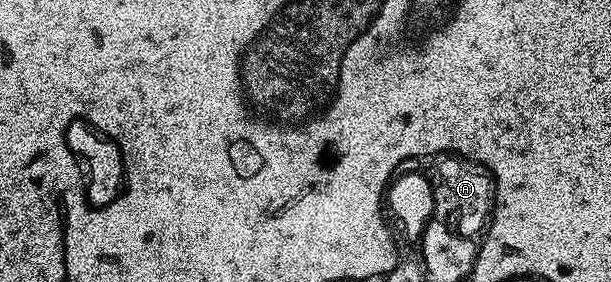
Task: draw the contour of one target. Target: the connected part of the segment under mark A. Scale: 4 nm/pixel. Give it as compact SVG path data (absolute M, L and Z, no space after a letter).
M447 147L428 151L428 189L432 199L432 225L442 225L454 237L470 243L474 258L482 254L490 240L491 220L501 201L497 193L497 174L485 160L462 149Z

